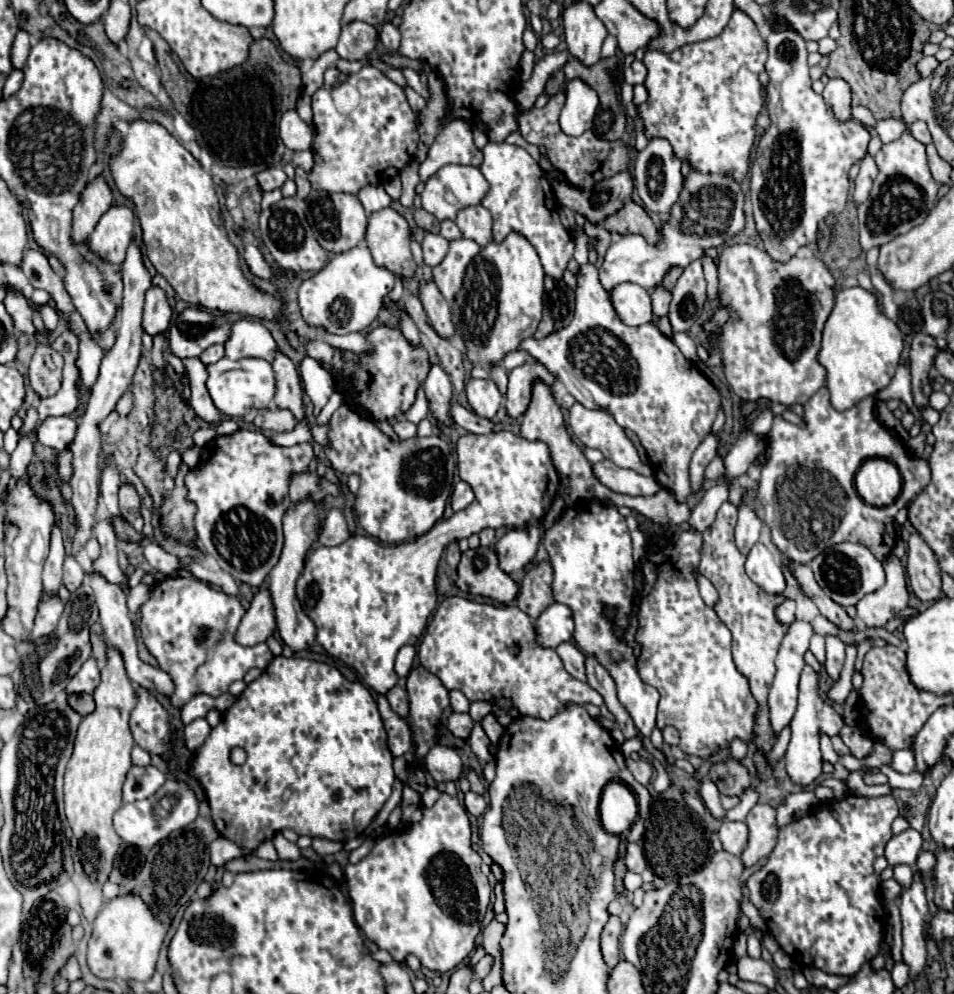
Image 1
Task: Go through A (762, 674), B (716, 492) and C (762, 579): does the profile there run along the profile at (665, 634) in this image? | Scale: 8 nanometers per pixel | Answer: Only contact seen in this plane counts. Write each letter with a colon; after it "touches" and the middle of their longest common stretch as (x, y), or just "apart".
A: touches (738, 669)
B: touches (696, 531)
C: apart

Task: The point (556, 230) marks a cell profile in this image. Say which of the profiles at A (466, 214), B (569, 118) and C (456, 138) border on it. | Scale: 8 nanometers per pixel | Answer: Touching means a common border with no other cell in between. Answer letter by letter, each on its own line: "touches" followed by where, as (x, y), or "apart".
A: touches (491, 218)
B: apart
C: touches (482, 158)

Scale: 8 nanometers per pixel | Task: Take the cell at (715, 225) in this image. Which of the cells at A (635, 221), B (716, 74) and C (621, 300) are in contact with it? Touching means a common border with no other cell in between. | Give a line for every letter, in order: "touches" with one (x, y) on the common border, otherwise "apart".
A: touches (642, 237)
B: touches (718, 173)
C: touches (632, 283)

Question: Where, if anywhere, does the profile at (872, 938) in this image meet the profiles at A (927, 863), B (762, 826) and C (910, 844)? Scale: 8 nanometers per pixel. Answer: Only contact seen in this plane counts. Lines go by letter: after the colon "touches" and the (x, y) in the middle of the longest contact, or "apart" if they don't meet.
A: apart
B: touches (776, 842)
C: touches (886, 845)

